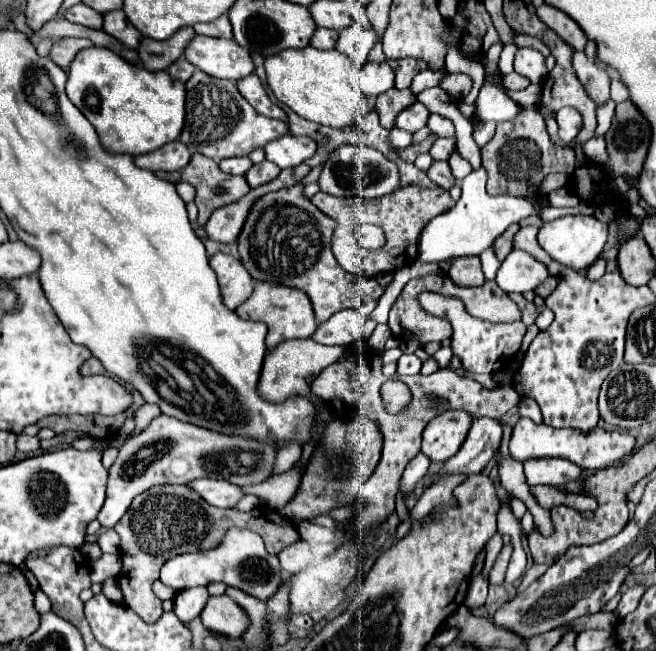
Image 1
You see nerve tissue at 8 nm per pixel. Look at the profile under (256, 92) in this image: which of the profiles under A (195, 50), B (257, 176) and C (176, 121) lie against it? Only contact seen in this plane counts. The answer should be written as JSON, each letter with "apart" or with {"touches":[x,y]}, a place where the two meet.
{"A":{"touches":[245,76]},"B":"apart","C":"apart"}

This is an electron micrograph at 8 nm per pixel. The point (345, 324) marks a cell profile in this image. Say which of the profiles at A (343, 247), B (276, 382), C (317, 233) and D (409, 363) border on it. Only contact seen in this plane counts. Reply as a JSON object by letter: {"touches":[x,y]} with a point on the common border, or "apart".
{"A":"apart","B":{"touches":[328,344]},"C":{"touches":[342,310]},"D":"apart"}

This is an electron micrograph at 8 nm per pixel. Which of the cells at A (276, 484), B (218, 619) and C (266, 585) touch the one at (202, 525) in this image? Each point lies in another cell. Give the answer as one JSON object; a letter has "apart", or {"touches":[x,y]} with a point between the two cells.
{"A":{"touches":[272,508]},"B":"apart","C":{"touches":[218,544]}}

